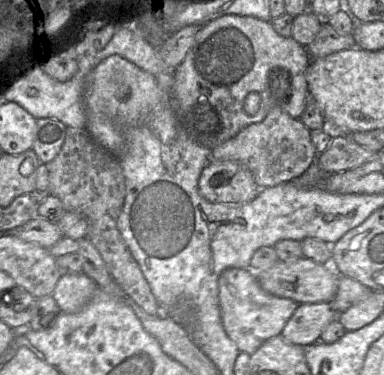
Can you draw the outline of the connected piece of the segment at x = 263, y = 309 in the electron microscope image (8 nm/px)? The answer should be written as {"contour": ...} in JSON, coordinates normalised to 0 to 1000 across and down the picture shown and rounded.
{"contour":[[[638,715],[586,717],[568,744],[570,819],[583,880],[625,939],[656,947],[698,904],[732,891],[776,808],[695,781],[661,728]]]}

